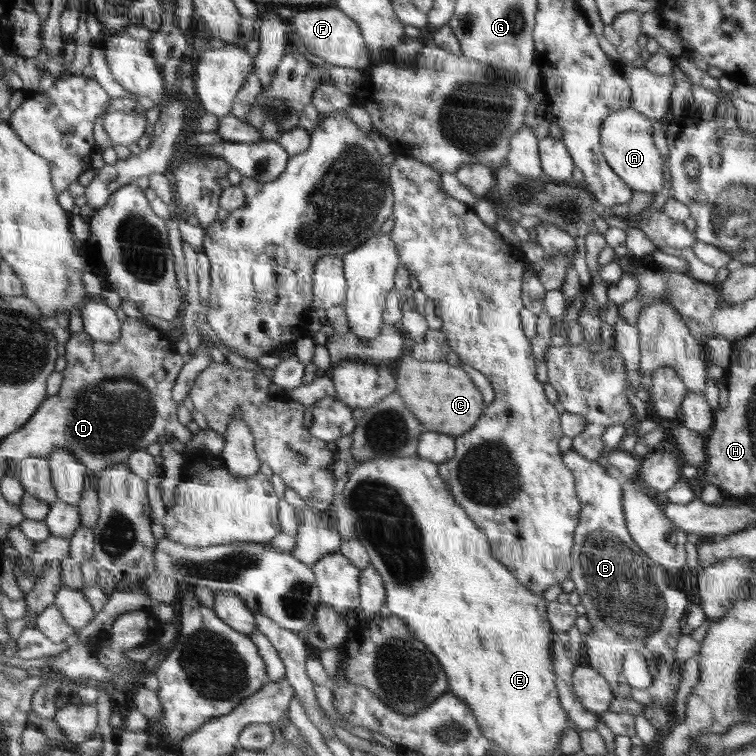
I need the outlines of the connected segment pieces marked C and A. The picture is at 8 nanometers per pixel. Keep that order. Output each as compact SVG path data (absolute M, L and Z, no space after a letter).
M407 346L397 363L396 392L402 398L406 410L410 410L414 418L423 424L424 431L436 431L457 437L468 432L480 419L485 410L483 398L464 369L450 365L447 360L418 360L411 356Z
M631 106L628 109L618 109L610 113L600 129L600 144L602 154L610 168L632 190L657 193L664 184L661 155L652 139L653 128L650 119Z

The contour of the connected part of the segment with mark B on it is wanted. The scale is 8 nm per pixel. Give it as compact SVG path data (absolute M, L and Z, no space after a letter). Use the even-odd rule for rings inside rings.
M574 449L563 453L563 463L572 471L575 489L581 509L579 523L574 533L572 547L571 573L569 579L574 582L576 592L580 595L581 604L587 610L585 616L592 623L592 631L583 633L586 662L597 670L610 685L614 697L626 697L642 705L665 707L673 702L682 678L682 669L675 657L680 631L688 608L688 598L680 589L670 587L668 572L662 565L648 558L632 540L624 518L622 506L622 487L618 479L613 478L605 466L591 461L578 454ZM636 651L644 655L644 660L651 670L652 684L644 690L631 687L623 675L623 657Z

